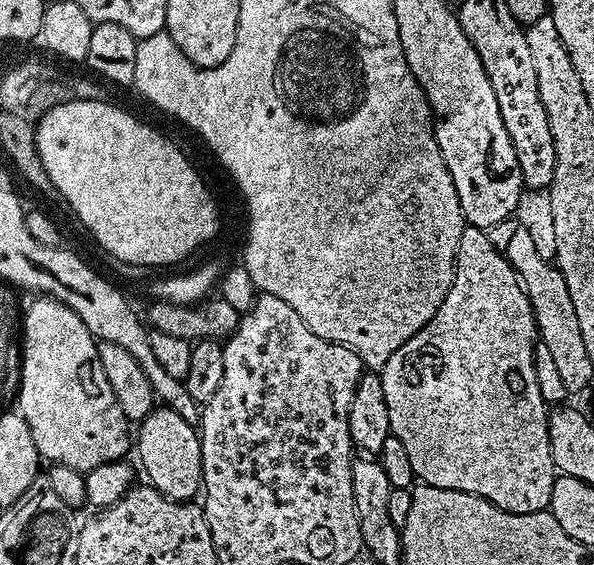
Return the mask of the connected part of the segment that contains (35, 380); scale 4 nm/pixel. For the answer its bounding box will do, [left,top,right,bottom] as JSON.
[18,296,131,472]

